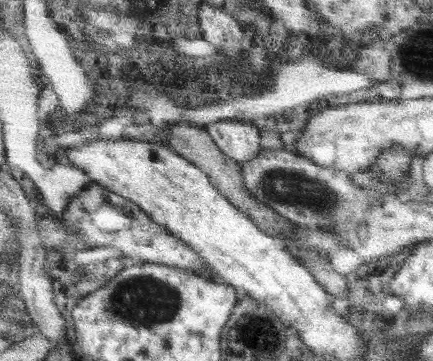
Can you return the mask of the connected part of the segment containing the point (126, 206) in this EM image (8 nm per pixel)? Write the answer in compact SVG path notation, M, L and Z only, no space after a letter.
M95 182L86 185L79 193L68 199L62 216L52 212L52 215L45 215L44 218L37 220L39 235L42 237L41 246L45 250L72 250L76 247L69 240L81 238L89 246L116 248L122 253L122 257L134 258L137 262L154 262L182 270L194 270L194 273L204 270L207 274L212 274L205 260L186 246L187 242L175 238L131 199L124 198L123 195Z

